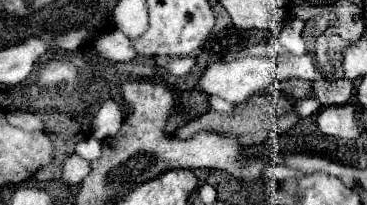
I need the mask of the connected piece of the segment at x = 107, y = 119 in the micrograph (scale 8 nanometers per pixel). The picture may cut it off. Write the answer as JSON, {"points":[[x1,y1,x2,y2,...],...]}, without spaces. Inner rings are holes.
{"points":[[106,100,100,110,94,114,92,122,90,122,90,132,92,132,92,138,100,140,100,142,106,142,110,138,114,138,120,128,122,128,122,112,120,108,116,106,114,100]]}

